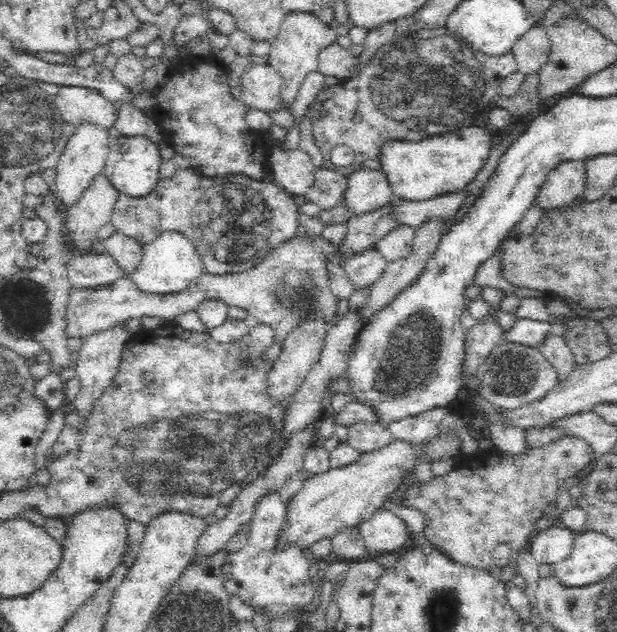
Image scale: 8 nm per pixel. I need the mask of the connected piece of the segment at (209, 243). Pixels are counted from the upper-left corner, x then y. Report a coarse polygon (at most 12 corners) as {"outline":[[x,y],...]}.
{"outline":[[194,168],[120,193],[116,232],[165,232],[211,275],[296,236],[300,199],[272,181]]}

